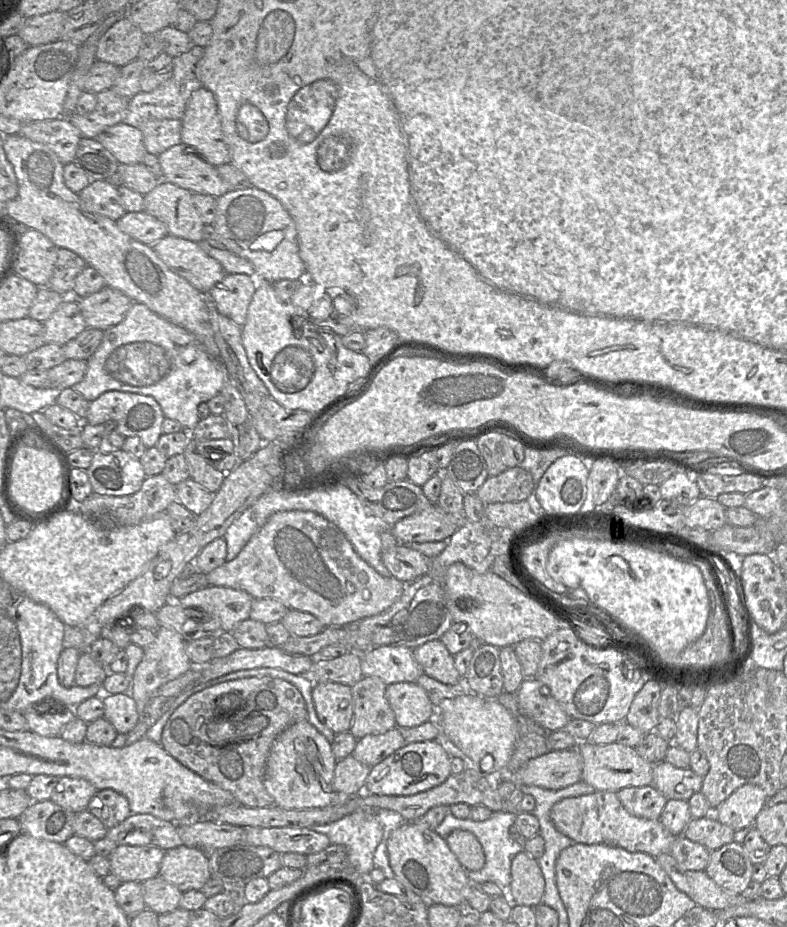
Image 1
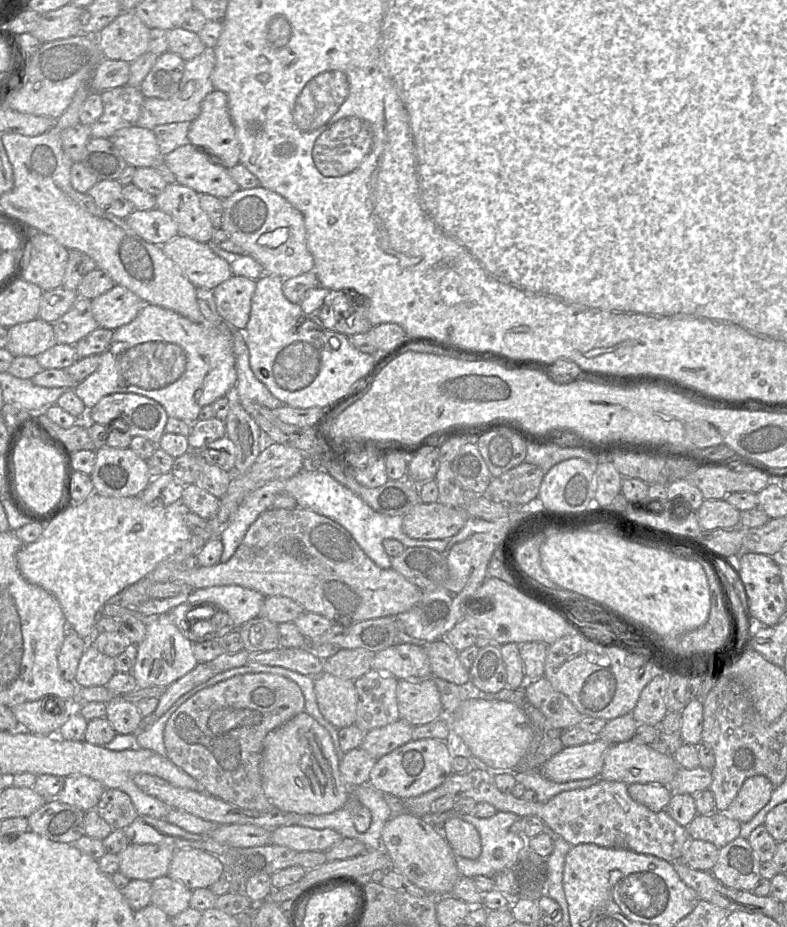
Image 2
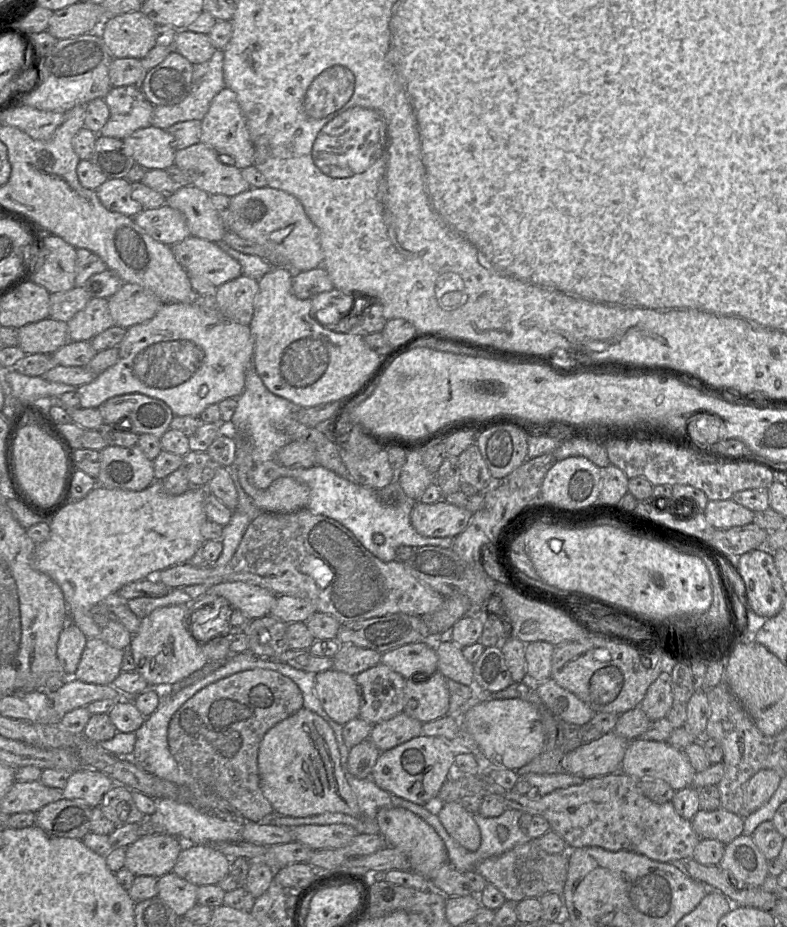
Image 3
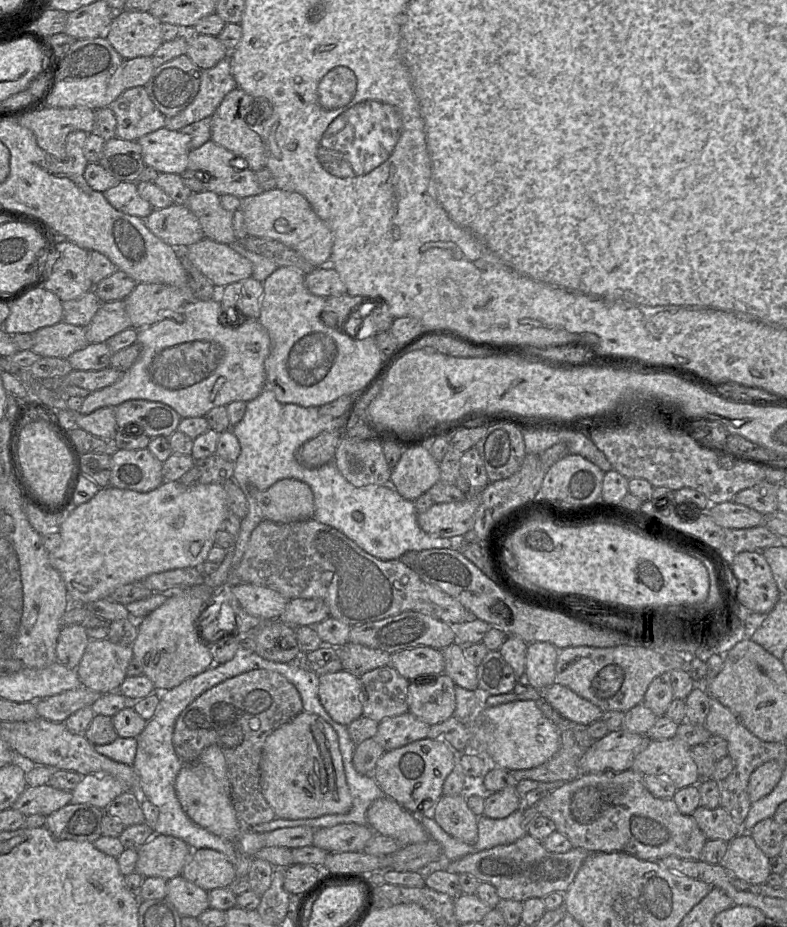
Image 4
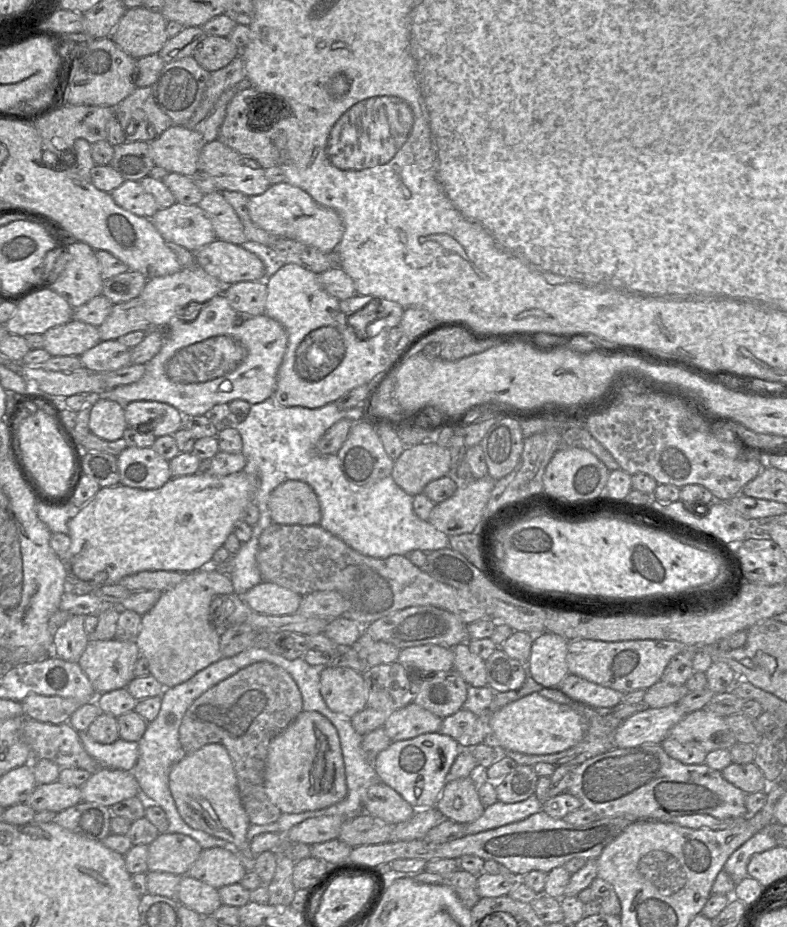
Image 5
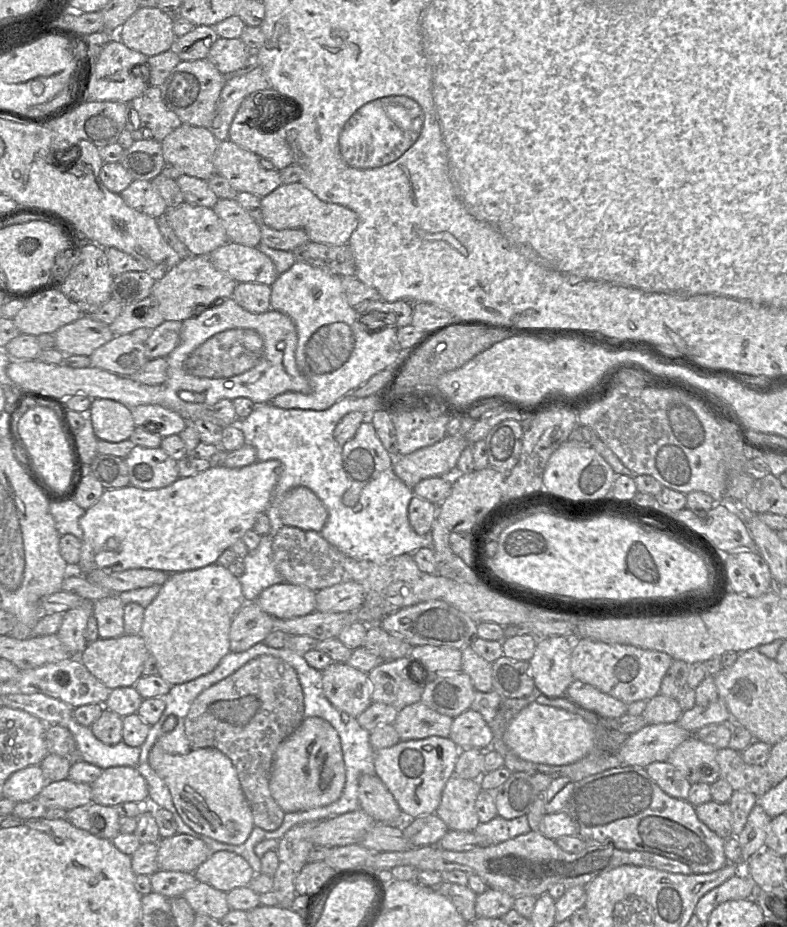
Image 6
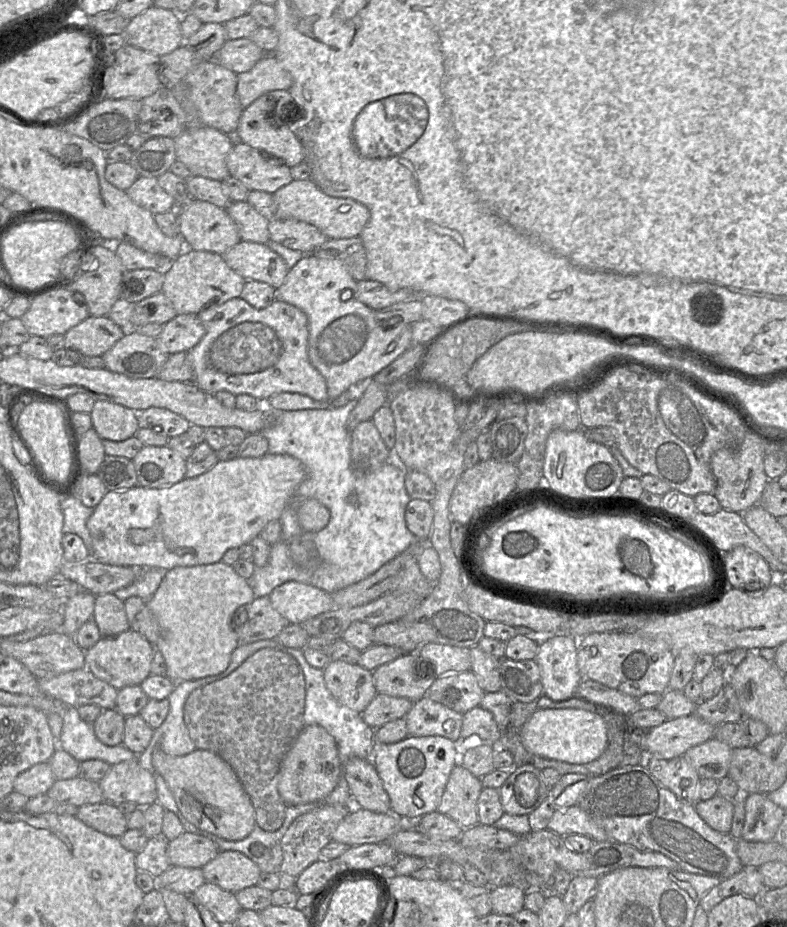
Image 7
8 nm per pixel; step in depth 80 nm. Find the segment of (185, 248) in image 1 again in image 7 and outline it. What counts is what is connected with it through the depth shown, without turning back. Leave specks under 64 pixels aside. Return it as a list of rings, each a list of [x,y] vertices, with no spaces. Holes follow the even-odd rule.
[[[240,241],[223,254],[227,265],[246,280],[265,282],[278,289],[289,272],[283,258],[268,245]]]

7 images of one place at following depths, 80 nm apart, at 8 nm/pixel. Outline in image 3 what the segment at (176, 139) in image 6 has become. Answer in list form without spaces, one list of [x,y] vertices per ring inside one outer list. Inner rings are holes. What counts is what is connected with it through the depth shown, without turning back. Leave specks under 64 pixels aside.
[[[149,126],[134,131],[123,139],[137,165],[146,169],[161,169],[174,165],[176,150],[173,137],[167,131]]]

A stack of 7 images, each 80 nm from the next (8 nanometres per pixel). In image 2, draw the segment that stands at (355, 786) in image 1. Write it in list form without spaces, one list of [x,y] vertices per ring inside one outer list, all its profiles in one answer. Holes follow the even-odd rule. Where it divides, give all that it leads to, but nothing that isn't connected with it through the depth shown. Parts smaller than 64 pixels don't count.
[[[361,747],[344,753],[339,762],[343,782],[349,788],[368,783],[370,771],[376,760]]]

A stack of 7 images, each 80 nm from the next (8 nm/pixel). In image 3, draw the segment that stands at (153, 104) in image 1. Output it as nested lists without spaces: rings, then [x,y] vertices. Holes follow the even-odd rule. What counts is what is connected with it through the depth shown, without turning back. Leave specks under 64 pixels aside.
[[[216,49],[208,61],[193,65],[191,89],[187,97],[172,106],[155,106],[151,126],[166,130],[179,122],[201,121],[213,98],[226,87],[223,62],[223,51]]]

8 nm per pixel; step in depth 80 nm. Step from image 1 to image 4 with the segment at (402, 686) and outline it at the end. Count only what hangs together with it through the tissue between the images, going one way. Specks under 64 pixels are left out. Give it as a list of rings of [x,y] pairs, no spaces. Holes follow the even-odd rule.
[[[447,674],[427,675],[431,677],[410,682],[407,701],[408,712],[430,726],[452,717],[456,685]]]

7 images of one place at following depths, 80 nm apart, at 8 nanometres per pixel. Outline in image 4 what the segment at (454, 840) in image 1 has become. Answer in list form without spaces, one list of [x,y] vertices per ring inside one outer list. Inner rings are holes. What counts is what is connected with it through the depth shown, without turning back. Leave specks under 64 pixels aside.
[[[442,795],[431,811],[437,824],[449,835],[467,844],[478,839],[477,816],[469,809],[466,797]]]

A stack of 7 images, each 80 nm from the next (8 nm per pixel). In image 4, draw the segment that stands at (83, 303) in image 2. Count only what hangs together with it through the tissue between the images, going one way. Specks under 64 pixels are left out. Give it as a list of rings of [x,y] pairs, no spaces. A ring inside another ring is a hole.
[[[124,300],[103,302],[85,327],[86,338],[89,343],[102,343],[131,327]]]

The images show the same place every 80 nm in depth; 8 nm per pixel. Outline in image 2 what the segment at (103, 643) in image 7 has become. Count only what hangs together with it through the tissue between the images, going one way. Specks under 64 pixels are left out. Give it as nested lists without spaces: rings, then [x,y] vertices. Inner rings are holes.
[[[88,643],[79,661],[74,682],[78,687],[105,686],[115,673],[115,658],[99,652]]]

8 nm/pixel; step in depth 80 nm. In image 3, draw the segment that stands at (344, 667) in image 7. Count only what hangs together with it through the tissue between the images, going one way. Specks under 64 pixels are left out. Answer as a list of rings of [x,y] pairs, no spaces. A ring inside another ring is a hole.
[[[334,669],[316,674],[316,695],[327,715],[344,725],[359,717],[360,698],[355,677]]]

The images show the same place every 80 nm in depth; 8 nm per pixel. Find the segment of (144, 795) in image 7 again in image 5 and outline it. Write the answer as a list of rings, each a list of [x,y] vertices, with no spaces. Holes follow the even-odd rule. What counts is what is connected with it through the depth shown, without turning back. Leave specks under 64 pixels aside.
[[[99,768],[80,787],[82,799],[106,807],[142,793],[133,770]]]

